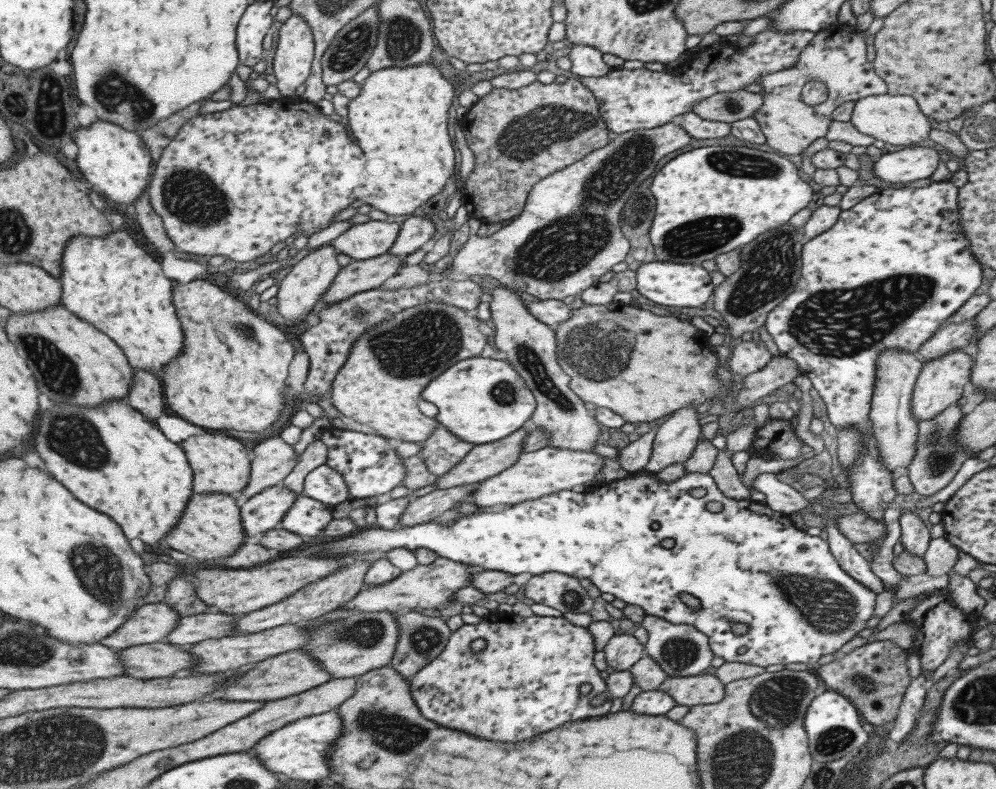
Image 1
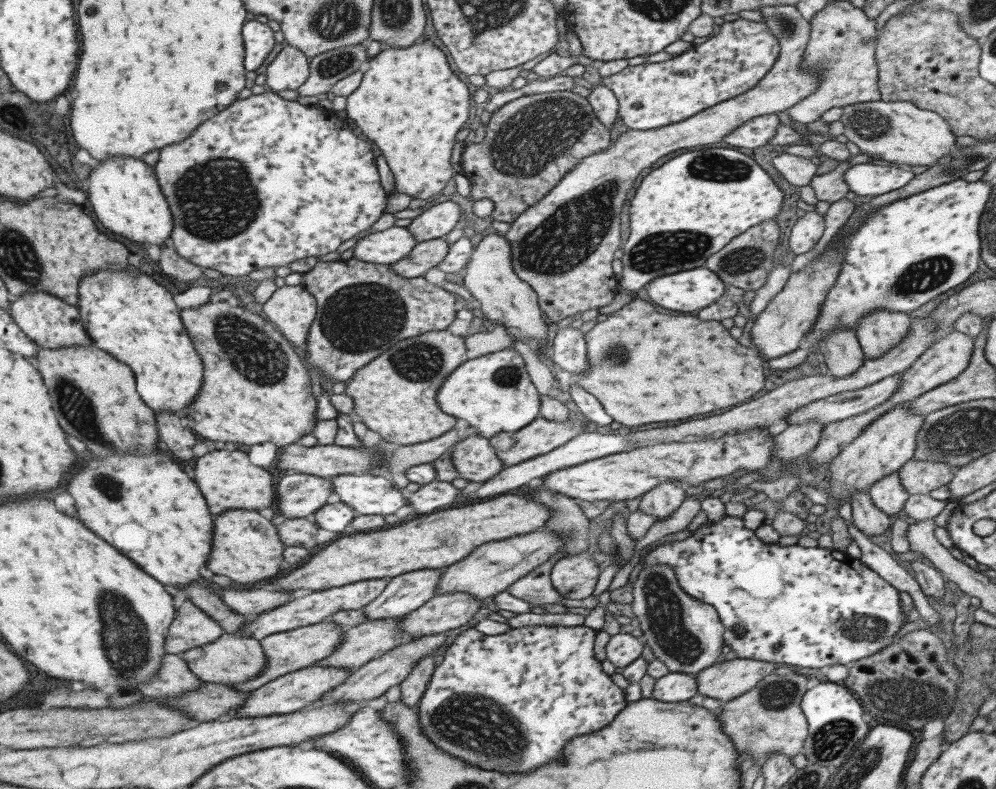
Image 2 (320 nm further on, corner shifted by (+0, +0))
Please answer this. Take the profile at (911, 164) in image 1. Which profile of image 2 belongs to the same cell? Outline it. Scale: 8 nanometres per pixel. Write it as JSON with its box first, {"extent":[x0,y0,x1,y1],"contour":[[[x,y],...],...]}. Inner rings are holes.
{"extent":[842,163,913,196],"contour":[[[860,163],[846,168],[842,181],[857,196],[875,196],[905,186],[913,175],[910,169]]]}

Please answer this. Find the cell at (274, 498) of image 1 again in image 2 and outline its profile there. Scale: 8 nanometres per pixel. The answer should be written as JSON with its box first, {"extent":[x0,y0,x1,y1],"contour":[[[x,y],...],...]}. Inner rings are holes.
{"extent":[275,472,334,519],"contour":[[[290,472],[275,482],[275,492],[275,513],[292,519],[315,513],[327,504],[334,490],[328,477]]]}

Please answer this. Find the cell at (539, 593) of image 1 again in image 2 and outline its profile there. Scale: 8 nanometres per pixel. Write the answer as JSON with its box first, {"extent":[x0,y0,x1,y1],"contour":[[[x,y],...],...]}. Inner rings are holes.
{"extent":[549,555,599,600],"contour":[[[588,555],[555,558],[549,565],[549,580],[561,598],[581,600],[591,595],[599,568]]]}

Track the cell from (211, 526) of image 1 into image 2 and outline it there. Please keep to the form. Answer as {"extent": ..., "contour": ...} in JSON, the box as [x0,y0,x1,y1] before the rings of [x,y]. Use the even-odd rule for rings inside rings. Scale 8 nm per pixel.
{"extent":[207,509,284,584],"contour":[[[233,509],[219,514],[213,520],[213,554],[209,554],[207,568],[213,574],[222,574],[232,582],[255,584],[265,578],[274,578],[281,566],[284,544],[275,534],[276,527],[257,511]]]}

